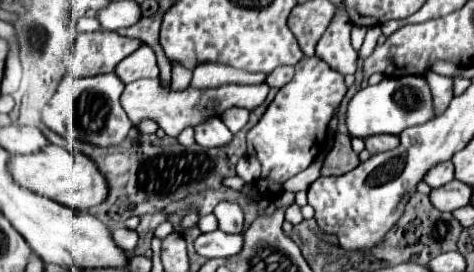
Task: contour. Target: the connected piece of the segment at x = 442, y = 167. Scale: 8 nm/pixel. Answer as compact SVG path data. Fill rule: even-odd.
M442 162L442 164L434 166L434 168L426 174L426 178L424 178L424 182L426 182L430 188L444 186L446 182L452 182L452 180L454 180L454 166L452 166L452 162Z

